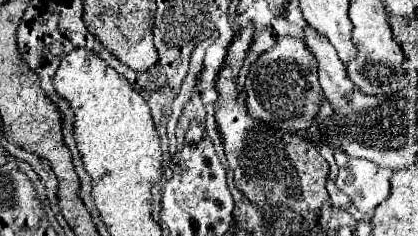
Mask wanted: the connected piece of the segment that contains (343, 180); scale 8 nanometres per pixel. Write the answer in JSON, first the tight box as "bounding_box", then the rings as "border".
{"bounding_box":[333,149,391,213],"border":[[[341,149],[333,151],[337,165],[339,165],[339,175],[335,185],[347,193],[353,201],[353,205],[369,213],[373,211],[381,201],[387,199],[391,193],[391,169],[381,169],[375,163],[367,159],[355,159],[345,155]]]}

